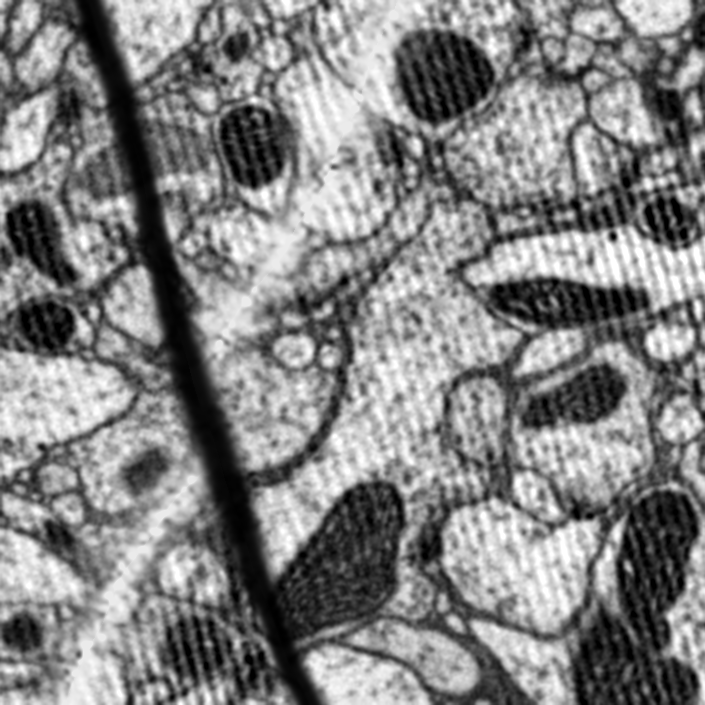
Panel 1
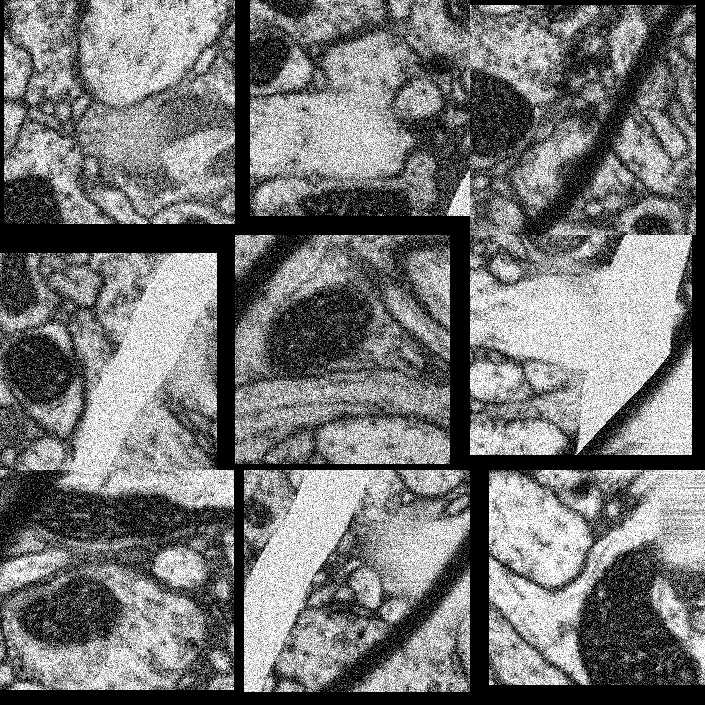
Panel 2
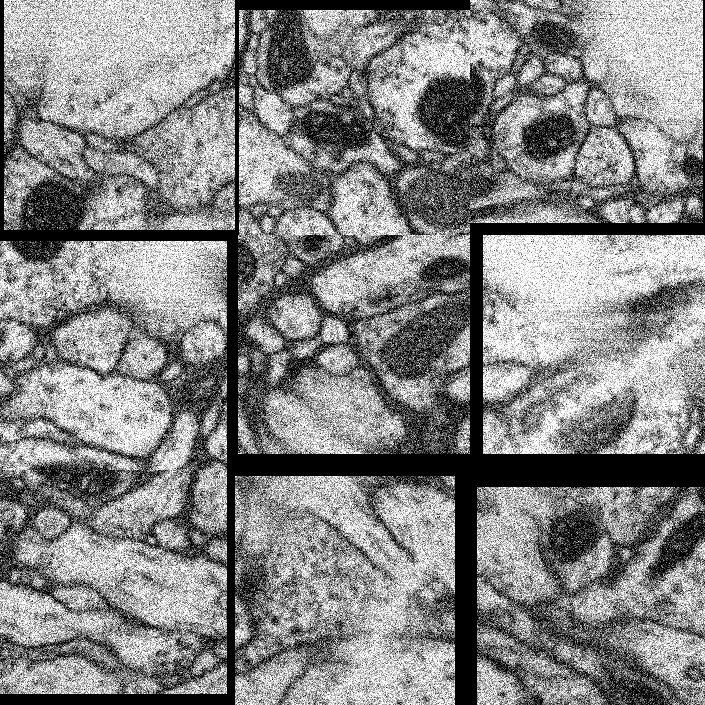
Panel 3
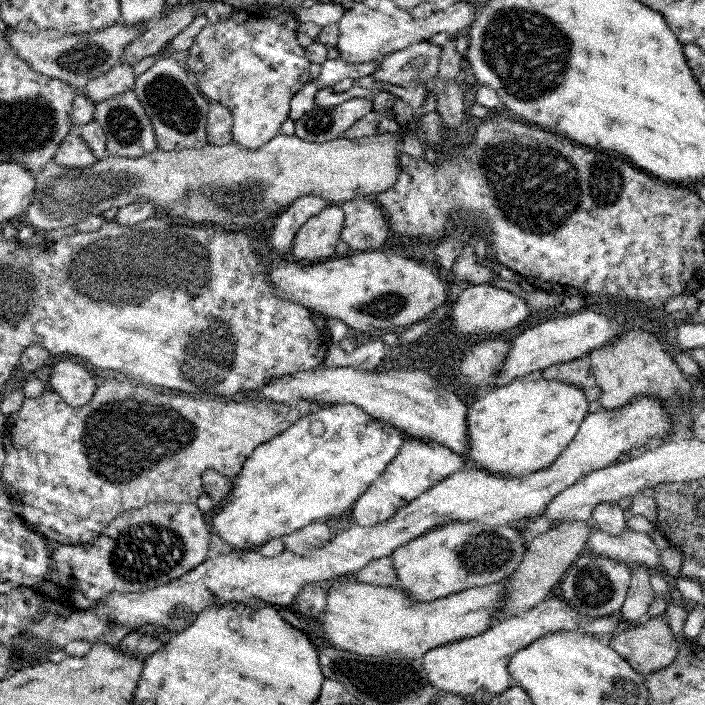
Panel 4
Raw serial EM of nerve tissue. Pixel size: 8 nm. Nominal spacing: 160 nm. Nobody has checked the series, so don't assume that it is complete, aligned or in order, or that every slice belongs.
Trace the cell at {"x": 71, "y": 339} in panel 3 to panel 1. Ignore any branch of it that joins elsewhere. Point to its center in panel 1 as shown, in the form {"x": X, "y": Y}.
{"x": 141, "y": 305}

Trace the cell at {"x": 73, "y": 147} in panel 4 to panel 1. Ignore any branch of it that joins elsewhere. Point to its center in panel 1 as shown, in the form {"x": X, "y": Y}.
{"x": 599, "y": 164}

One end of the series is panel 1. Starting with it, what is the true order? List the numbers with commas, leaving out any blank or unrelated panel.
1, 2, 3, 4

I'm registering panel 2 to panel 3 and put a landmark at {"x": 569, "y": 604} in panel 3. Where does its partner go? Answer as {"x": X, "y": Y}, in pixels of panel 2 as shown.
{"x": 572, "y": 570}

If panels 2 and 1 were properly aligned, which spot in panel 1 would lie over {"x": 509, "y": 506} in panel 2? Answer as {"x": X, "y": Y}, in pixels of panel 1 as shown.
{"x": 475, "y": 523}

